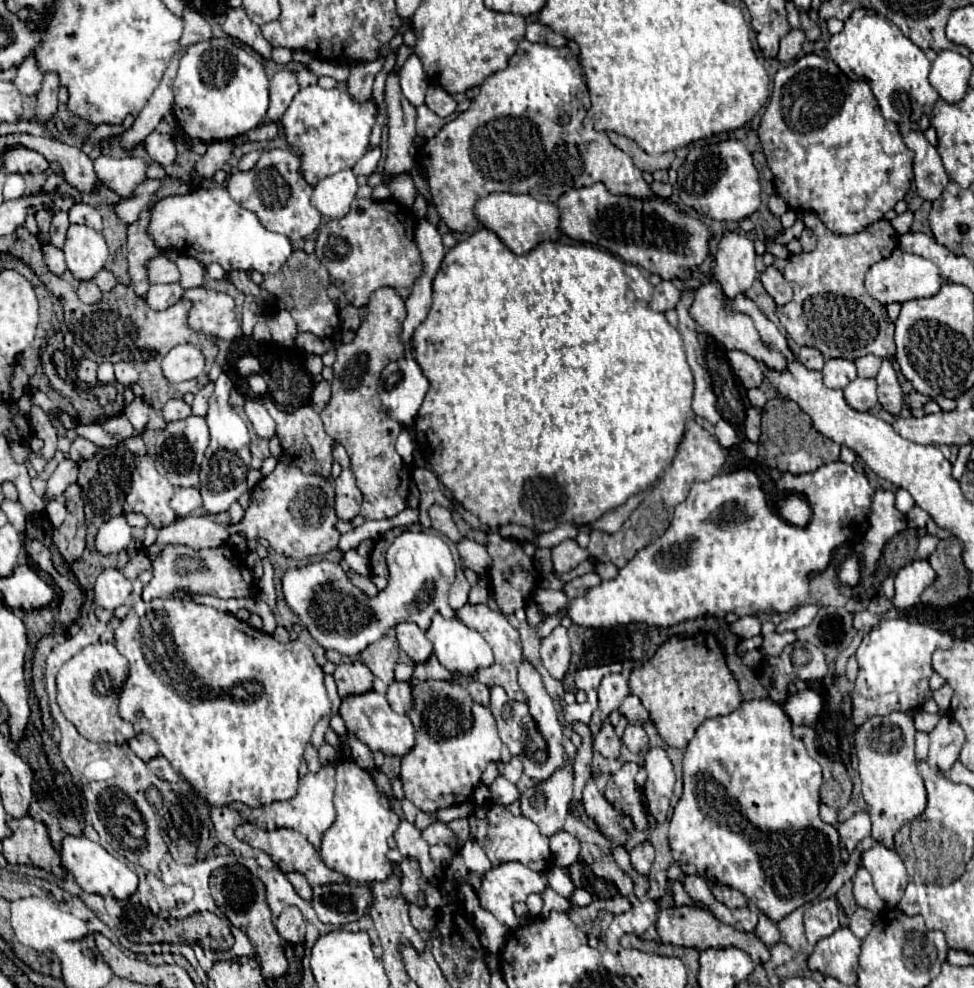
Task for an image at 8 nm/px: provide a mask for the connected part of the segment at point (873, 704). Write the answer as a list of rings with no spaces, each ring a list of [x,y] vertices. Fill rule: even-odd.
[[[880,620],[880,624],[868,632],[860,644],[860,648],[856,650],[856,660],[858,660],[858,678],[856,678],[856,686],[852,692],[852,706],[854,706],[854,714],[852,720],[856,726],[862,726],[862,722],[866,722],[872,716],[886,716],[892,714],[896,710],[908,710],[908,708],[918,708],[922,706],[932,694],[928,688],[928,678],[934,672],[930,658],[932,652],[938,648],[950,648],[952,646],[952,636],[950,634],[942,634],[930,626],[918,624],[918,622],[908,622],[908,620]]]

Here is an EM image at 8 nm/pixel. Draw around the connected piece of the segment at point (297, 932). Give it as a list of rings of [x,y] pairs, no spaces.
[[[288,906],[276,920],[278,934],[288,942],[304,942],[306,920],[296,906]]]

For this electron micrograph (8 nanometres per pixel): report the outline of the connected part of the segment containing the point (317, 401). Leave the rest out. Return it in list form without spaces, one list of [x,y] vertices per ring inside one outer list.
[[[320,380],[312,392],[312,408],[320,414],[326,408],[328,400],[330,400],[330,382]]]

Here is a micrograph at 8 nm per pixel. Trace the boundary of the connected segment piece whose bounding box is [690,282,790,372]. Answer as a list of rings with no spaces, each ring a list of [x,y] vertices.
[[[706,282],[698,290],[694,290],[694,294],[696,294],[696,300],[690,308],[690,314],[704,328],[706,334],[710,334],[716,342],[720,342],[726,348],[736,348],[736,350],[750,354],[762,366],[762,370],[778,370],[778,372],[786,370],[786,366],[790,364],[788,358],[780,350],[774,350],[766,342],[762,342],[762,338],[760,338],[760,334],[758,334],[758,330],[748,314],[730,310],[730,300],[722,294],[720,286]]]

